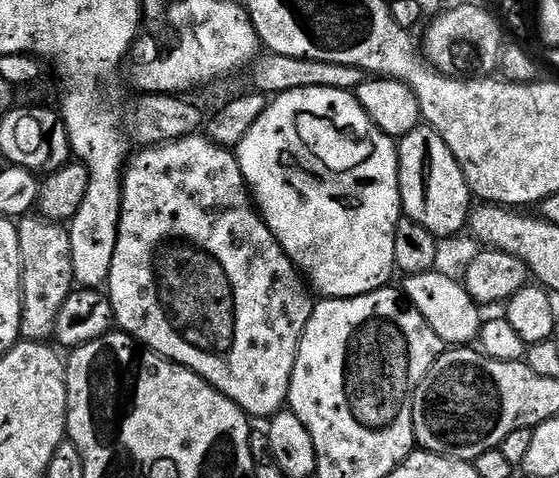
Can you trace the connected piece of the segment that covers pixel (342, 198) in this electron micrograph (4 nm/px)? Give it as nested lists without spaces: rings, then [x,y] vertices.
[[[296,88],[292,92],[284,92],[277,95],[267,105],[265,112],[260,116],[260,120],[256,120],[256,124],[252,124],[252,128],[248,128],[248,136],[244,136],[244,140],[236,148],[236,157],[240,164],[240,172],[244,176],[247,187],[252,195],[253,201],[256,203],[256,209],[262,215],[262,219],[266,222],[266,227],[274,234],[276,241],[284,248],[284,252],[289,258],[294,261],[294,265],[298,267],[299,271],[304,275],[305,281],[309,283],[315,291],[316,289],[322,293],[323,299],[327,298],[355,298],[361,294],[367,294],[373,290],[383,289],[387,285],[386,282],[390,278],[390,273],[395,273],[396,267],[394,264],[394,241],[396,240],[396,224],[404,215],[402,212],[402,197],[400,196],[400,188],[398,187],[398,147],[395,139],[388,137],[383,130],[376,128],[376,124],[368,116],[368,112],[364,112],[364,108],[358,103],[357,97],[351,91],[337,90],[336,88]]]

